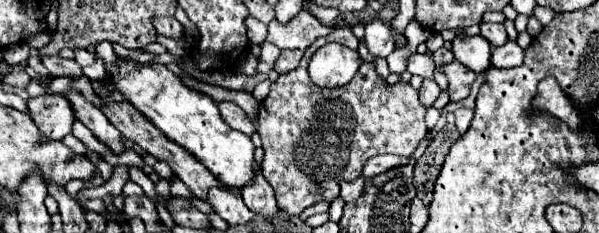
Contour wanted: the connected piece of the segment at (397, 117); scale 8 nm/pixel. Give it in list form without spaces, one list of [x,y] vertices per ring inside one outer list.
[[[349,27],[335,29],[331,35],[317,39],[305,51],[299,67],[289,75],[281,75],[259,105],[257,133],[265,151],[261,173],[275,189],[279,209],[289,215],[299,215],[315,203],[339,197],[341,183],[361,177],[363,163],[369,157],[381,153],[411,157],[427,133],[427,109],[421,105],[417,91],[409,83],[387,87],[375,73],[373,63],[363,63],[355,79],[339,89],[325,91],[309,79],[307,65],[313,53],[329,41],[347,43],[349,39],[351,49],[357,49],[359,41]]]

